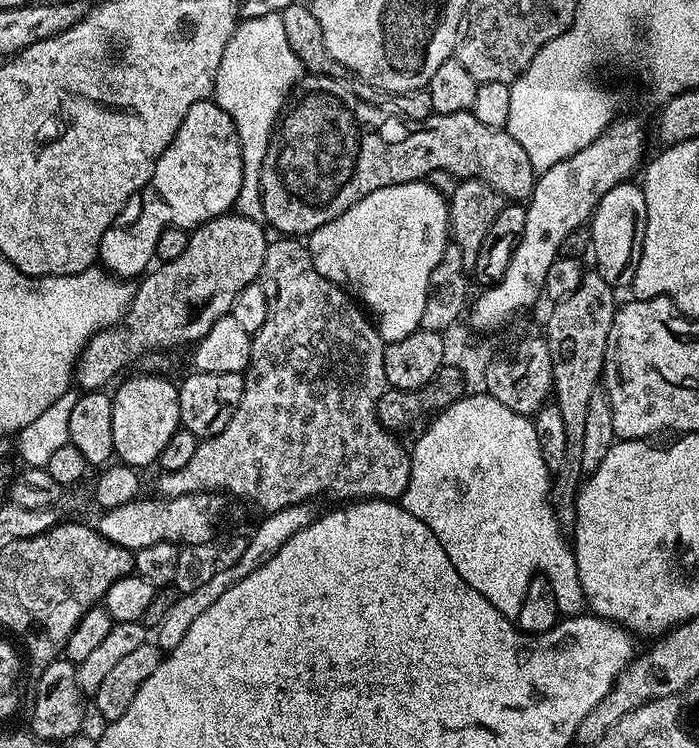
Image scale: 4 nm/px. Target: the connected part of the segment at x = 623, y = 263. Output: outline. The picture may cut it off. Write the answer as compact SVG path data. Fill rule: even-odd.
M625 182L614 186L598 202L590 221L592 243L590 256L596 259L594 271L614 290L627 289L638 270L638 258L644 253L646 238L646 198L639 183Z

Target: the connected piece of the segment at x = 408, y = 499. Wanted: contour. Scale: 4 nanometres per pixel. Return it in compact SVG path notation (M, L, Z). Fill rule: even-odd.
M466 394L457 404L452 404L443 412L436 413L428 426L429 428L417 438L416 445L411 445L412 469L410 470L410 482L404 491L402 503L406 511L414 514L414 518L426 522L426 526L430 526L430 530L434 530L434 538L438 538L438 542L442 542L442 550L446 550L450 562L454 562L454 570L458 570L458 574L462 574L464 581L470 586L474 586L474 590L478 590L478 594L482 594L482 598L486 598L486 602L490 602L490 606L497 608L503 616L514 618L518 614L518 610L522 606L522 598L526 598L526 590L530 586L532 577L537 574L543 574L547 578L554 598L565 617L571 618L583 613L586 608L586 601L582 590L582 582L578 578L576 553L569 537L560 531L560 523L556 521L556 515L552 509L553 473L549 472L546 466L546 458L542 458L535 423L529 417L515 413L507 406L502 406L497 398L487 394L480 394L480 396Z

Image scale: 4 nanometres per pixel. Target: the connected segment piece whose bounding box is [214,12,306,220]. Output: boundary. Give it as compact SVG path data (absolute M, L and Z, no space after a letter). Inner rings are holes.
M278 12L262 14L262 18L241 19L237 23L236 33L230 42L226 42L226 50L222 50L222 62L218 62L216 71L214 99L222 110L226 110L226 114L230 114L238 130L244 177L234 208L239 215L251 220L260 220L264 214L260 197L260 171L262 158L266 158L266 146L288 102L288 95L305 72L298 54L290 50L290 41L286 38L286 29Z

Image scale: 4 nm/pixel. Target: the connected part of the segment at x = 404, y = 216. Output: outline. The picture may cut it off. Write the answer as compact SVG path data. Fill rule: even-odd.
M423 179L382 186L382 190L366 194L362 202L354 202L346 214L338 214L334 222L318 226L318 230L314 230L306 240L314 270L318 270L322 278L340 285L363 305L385 344L393 344L420 331L422 312L426 310L430 274L434 274L434 266L442 262L442 254L450 243L445 193L440 193L434 185L428 183L432 182Z

